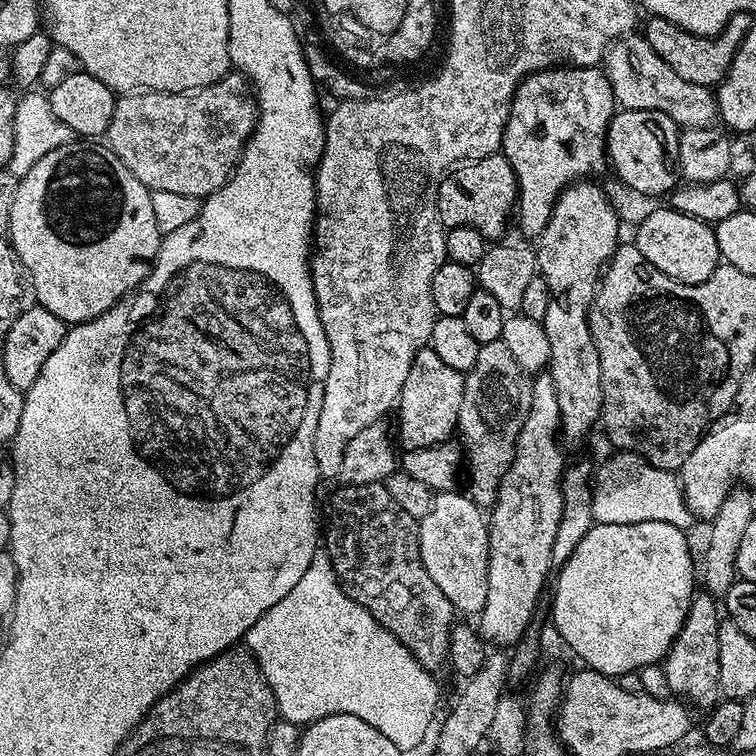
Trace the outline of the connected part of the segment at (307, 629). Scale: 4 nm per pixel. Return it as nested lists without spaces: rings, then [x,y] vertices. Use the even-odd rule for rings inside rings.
[[[317,550],[310,566],[306,566],[306,574],[302,574],[294,590],[290,590],[290,594],[286,594],[278,606],[270,606],[270,610],[266,610],[266,614],[262,614],[262,618],[250,626],[246,647],[273,691],[276,711],[281,720],[307,726],[328,715],[354,715],[390,738],[404,754],[418,747],[428,736],[432,715],[438,707],[438,701],[432,697],[432,687],[438,683],[437,677],[426,671],[412,657],[408,647],[390,634],[390,630],[383,628],[368,611],[340,589],[327,551]]]

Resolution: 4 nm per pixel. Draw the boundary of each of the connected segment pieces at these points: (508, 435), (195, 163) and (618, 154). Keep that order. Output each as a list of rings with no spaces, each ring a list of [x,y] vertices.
[[[503,341],[481,344],[478,362],[474,362],[464,377],[462,410],[458,410],[456,423],[462,456],[466,461],[466,476],[468,472],[466,492],[481,510],[491,509],[496,502],[496,491],[516,453],[516,439],[522,430],[522,422],[526,422],[531,397],[529,373],[515,361]]]
[[[232,70],[218,82],[194,92],[137,90],[117,95],[106,133],[106,146],[122,158],[122,166],[126,166],[126,170],[130,170],[130,174],[151,193],[166,190],[170,194],[190,194],[197,198],[209,196],[232,178],[246,142],[252,137],[258,109],[249,92],[247,79],[239,71]]]
[[[658,110],[617,111],[608,124],[607,163],[630,191],[640,196],[667,197],[678,184],[680,134],[681,129],[675,122]]]

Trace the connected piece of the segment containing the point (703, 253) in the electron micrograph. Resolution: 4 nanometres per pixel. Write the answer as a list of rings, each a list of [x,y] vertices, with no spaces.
[[[671,206],[654,209],[637,226],[634,243],[638,250],[642,250],[646,262],[662,270],[662,274],[666,274],[670,279],[683,284],[706,282],[722,263],[715,231],[703,220],[690,214],[682,214]]]

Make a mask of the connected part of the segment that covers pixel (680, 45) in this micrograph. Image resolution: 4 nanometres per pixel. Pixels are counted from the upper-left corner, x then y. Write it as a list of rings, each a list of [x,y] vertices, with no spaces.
[[[739,12],[731,16],[718,34],[699,36],[674,26],[674,22],[666,18],[649,15],[647,19],[648,21],[645,24],[643,21],[642,24],[642,35],[650,50],[654,50],[654,54],[658,54],[658,58],[662,58],[662,62],[666,62],[666,66],[670,66],[670,70],[678,74],[678,78],[686,78],[686,82],[705,86],[716,86],[723,80],[742,38],[746,38],[750,26],[754,23],[753,13]]]

